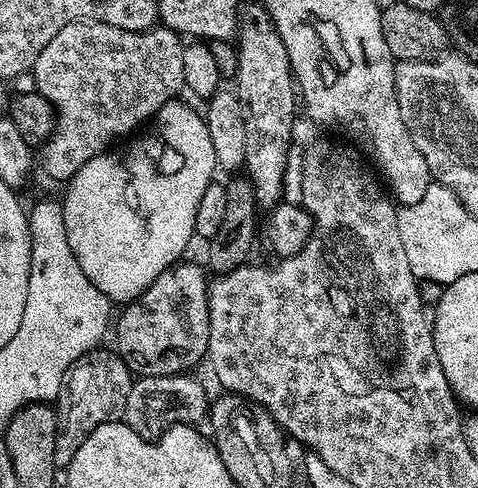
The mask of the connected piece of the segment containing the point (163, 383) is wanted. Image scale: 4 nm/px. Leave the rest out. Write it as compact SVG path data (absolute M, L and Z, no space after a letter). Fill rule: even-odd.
M188 373L172 374L171 376L138 377L133 383L131 392L127 392L127 408L124 423L130 426L139 436L152 439L164 430L173 426L191 426L200 423L200 418L206 417L211 405L210 399L205 399L205 390L189 378Z

